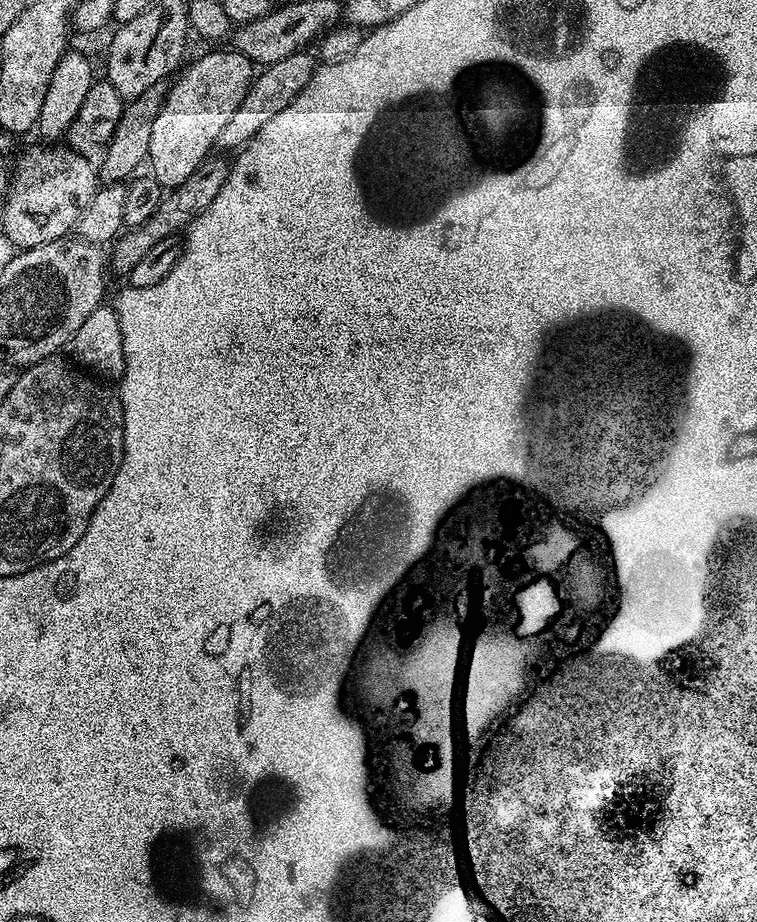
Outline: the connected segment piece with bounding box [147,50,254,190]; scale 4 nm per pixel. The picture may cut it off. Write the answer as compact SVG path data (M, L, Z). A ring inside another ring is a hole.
M227 51L208 52L198 57L188 69L185 67L171 81L167 89L164 104L154 120L147 156L147 163L152 164L150 175L164 190L182 186L200 168L200 164L213 155L219 134L233 117L252 84L252 61L241 52Z

